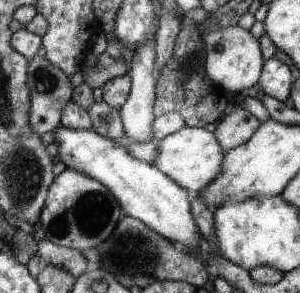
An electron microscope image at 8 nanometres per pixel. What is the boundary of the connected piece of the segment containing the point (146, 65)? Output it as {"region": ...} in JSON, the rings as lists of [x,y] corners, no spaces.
{"region":[[[155,42],[142,43],[142,47],[134,51],[129,76],[132,79],[132,90],[129,93],[129,99],[119,110],[123,129],[126,137],[131,137],[134,142],[148,142],[151,137],[152,120],[155,118],[153,105],[156,99],[156,78],[155,78]]]}

